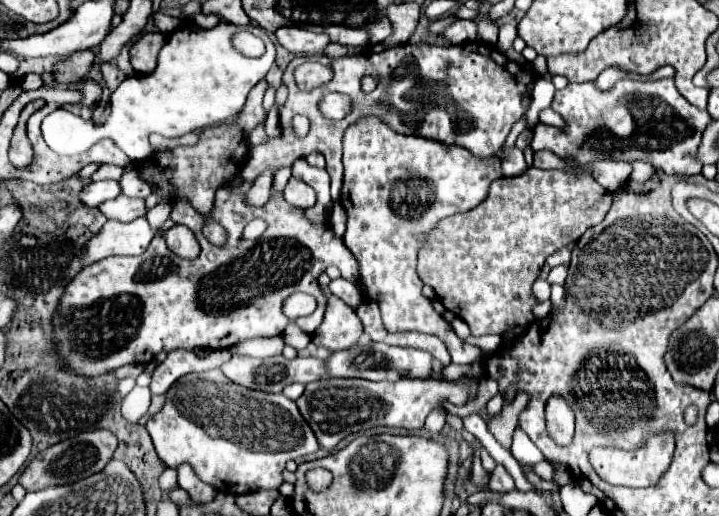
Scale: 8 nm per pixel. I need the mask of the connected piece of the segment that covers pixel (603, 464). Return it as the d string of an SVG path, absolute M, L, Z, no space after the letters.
M662 431L652 435L642 449L622 451L612 447L596 447L590 451L590 463L594 471L610 485L626 485L626 487L650 487L660 481L660 477L668 471L674 455L674 435Z

